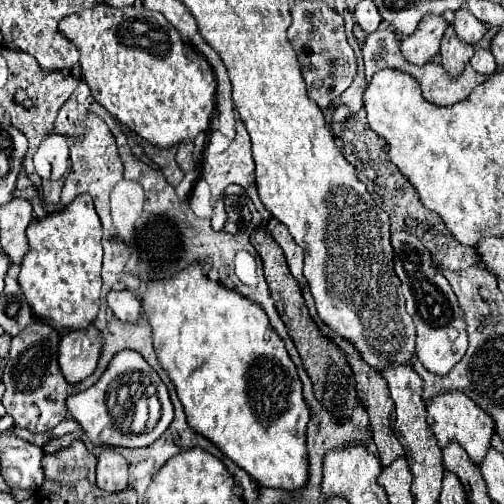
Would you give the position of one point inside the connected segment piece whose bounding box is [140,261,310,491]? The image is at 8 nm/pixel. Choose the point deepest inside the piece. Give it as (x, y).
(239, 387)

